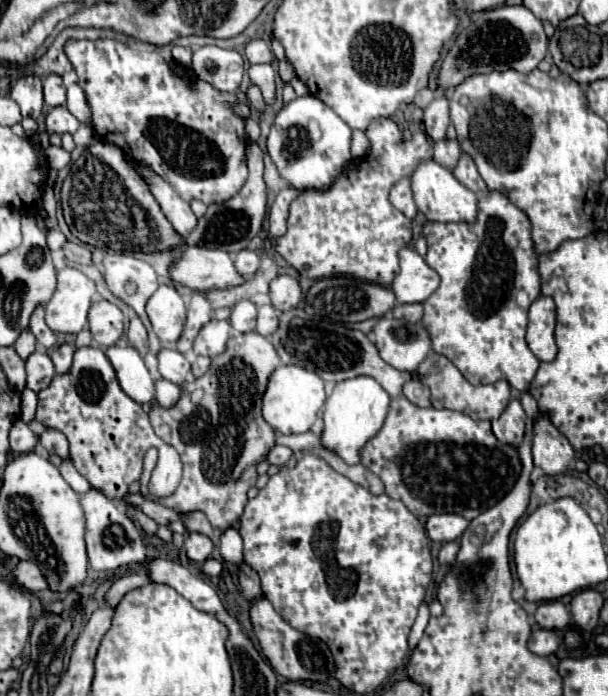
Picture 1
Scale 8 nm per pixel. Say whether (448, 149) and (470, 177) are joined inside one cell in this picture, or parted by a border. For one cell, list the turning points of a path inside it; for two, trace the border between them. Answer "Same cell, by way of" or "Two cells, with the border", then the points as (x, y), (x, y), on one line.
Two cells, with the border (453, 171), (457, 167), (457, 164), (459, 163), (462, 152)

